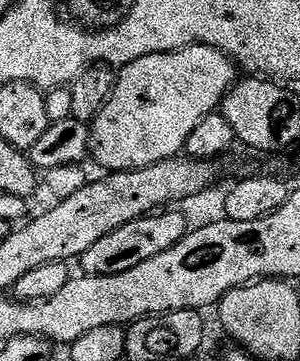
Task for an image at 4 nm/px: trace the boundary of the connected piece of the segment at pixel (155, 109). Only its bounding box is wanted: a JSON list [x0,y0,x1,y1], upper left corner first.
[90,46,236,172]

